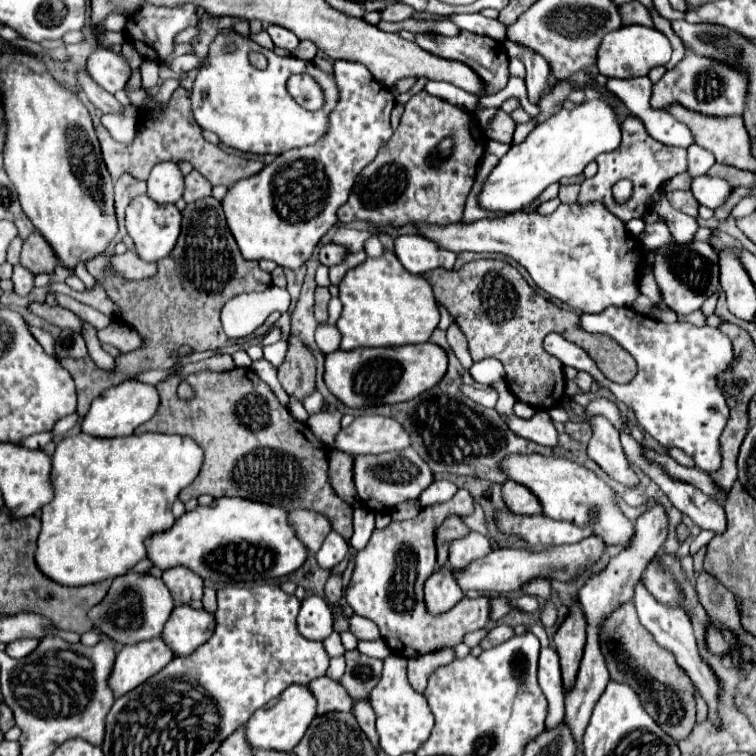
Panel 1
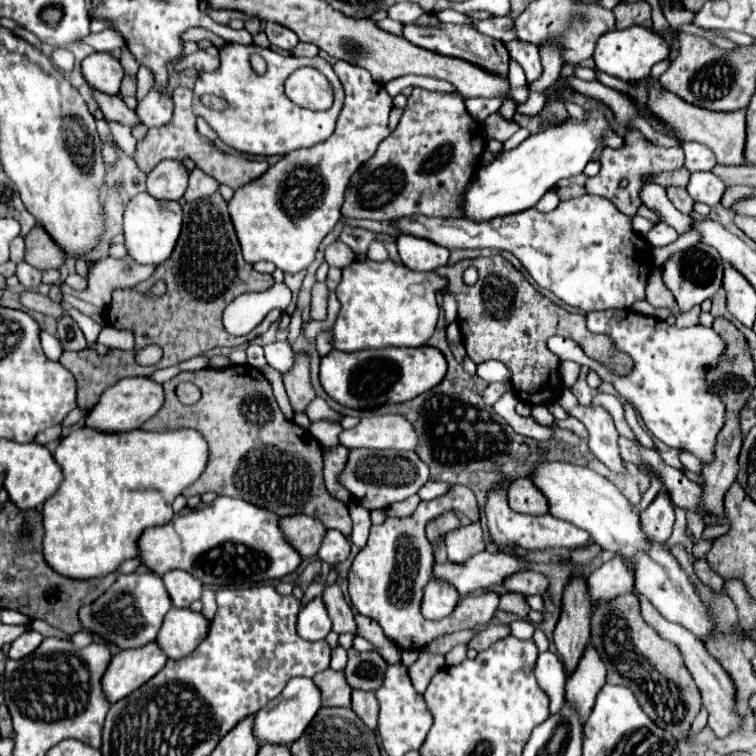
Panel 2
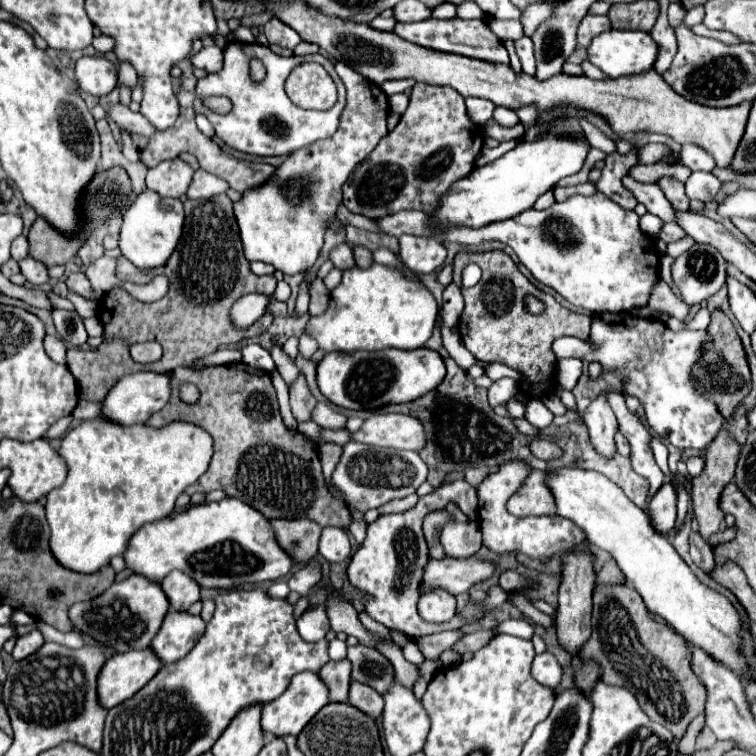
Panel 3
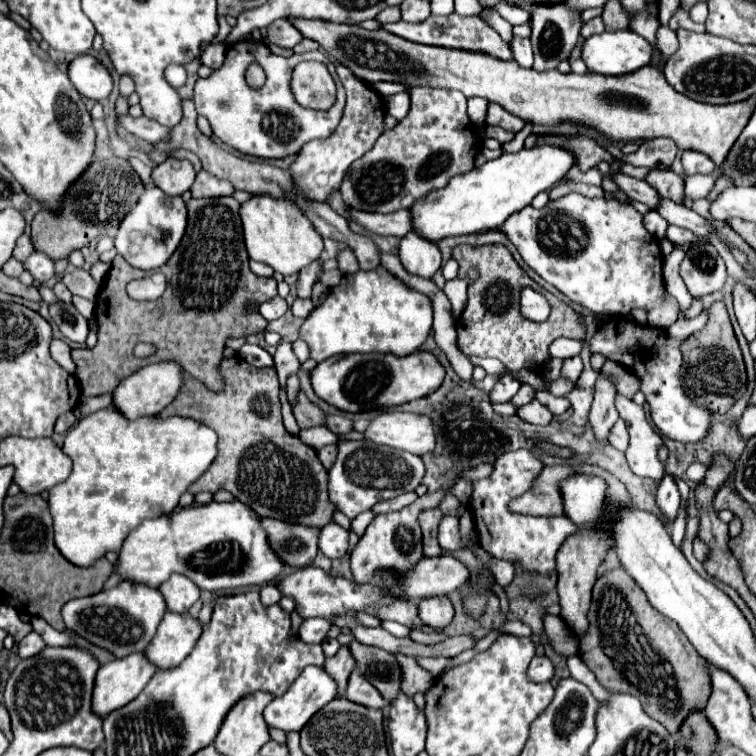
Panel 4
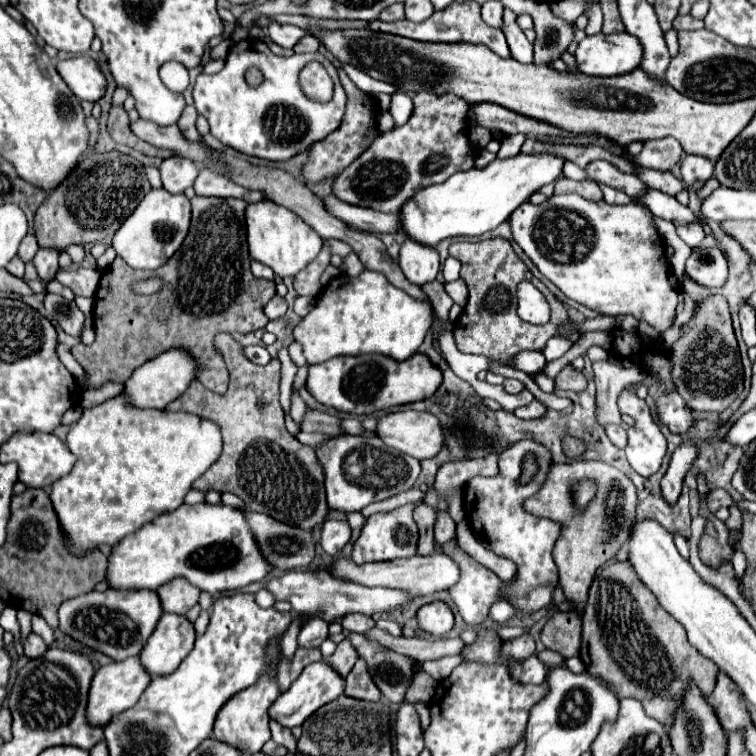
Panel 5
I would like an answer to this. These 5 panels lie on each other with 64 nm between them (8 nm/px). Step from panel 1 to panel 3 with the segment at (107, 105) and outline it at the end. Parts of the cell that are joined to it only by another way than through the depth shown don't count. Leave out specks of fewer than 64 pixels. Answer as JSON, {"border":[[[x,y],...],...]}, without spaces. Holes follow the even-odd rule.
{"border":[[[116,102],[108,108],[108,116],[120,128],[124,128],[128,132],[138,132],[138,134],[144,134],[144,136],[152,136],[156,132],[156,128],[152,128],[152,124],[148,124],[148,120],[142,114],[132,112],[128,106],[122,106],[120,102]]]}

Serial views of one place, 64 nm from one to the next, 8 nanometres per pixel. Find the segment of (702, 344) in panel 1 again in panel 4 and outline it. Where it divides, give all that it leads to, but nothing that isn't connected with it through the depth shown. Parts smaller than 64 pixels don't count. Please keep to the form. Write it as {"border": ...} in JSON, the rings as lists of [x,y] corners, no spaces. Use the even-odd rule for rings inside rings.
{"border":[[[610,316],[598,324],[598,330],[590,338],[590,354],[602,354],[606,360],[612,360],[616,364],[622,364],[626,370],[630,370],[640,380],[640,392],[644,394],[648,406],[650,406],[650,420],[660,430],[662,436],[674,440],[674,442],[700,442],[708,436],[712,426],[712,412],[700,404],[696,404],[692,398],[686,396],[682,384],[680,384],[680,368],[682,368],[682,342],[686,338],[678,340],[668,336],[668,332],[660,332],[660,328],[652,328],[650,324],[642,326],[636,324],[632,318],[624,316]],[[558,338],[550,344],[550,356],[552,358],[572,358],[572,356],[578,356],[582,348],[584,348],[582,340]]]}

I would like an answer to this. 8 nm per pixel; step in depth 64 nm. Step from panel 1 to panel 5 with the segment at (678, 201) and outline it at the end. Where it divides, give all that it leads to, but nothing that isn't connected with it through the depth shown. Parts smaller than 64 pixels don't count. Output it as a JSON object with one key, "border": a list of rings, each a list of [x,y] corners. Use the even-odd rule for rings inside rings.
{"border":[[[638,168],[638,178],[648,184],[648,188],[654,188],[654,190],[660,190],[668,196],[676,196],[678,192],[684,190],[684,184],[682,180],[678,180],[676,176],[672,176],[672,172],[658,172],[658,170],[648,170],[648,168]]]}

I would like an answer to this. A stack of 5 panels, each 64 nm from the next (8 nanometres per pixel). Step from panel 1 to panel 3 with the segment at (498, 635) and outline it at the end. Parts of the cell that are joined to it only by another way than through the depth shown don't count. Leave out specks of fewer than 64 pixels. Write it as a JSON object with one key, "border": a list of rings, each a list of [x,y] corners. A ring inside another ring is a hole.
{"border":[[[478,630],[478,632],[474,632],[474,634],[466,634],[466,636],[454,646],[454,650],[458,650],[460,654],[470,652],[470,650],[476,652],[476,650],[484,648],[494,636],[496,636],[494,630]]]}

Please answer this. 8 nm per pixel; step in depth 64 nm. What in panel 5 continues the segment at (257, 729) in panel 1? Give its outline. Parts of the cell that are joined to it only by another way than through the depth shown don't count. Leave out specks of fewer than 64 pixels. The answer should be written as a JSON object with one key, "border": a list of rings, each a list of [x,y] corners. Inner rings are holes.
{"border":[[[314,662],[314,664],[308,664],[308,668],[302,670],[296,682],[276,698],[276,702],[268,708],[268,716],[270,720],[278,722],[284,728],[302,726],[310,714],[314,714],[320,706],[336,700],[342,692],[344,692],[344,680],[338,676],[338,672],[332,670],[326,662]]]}

